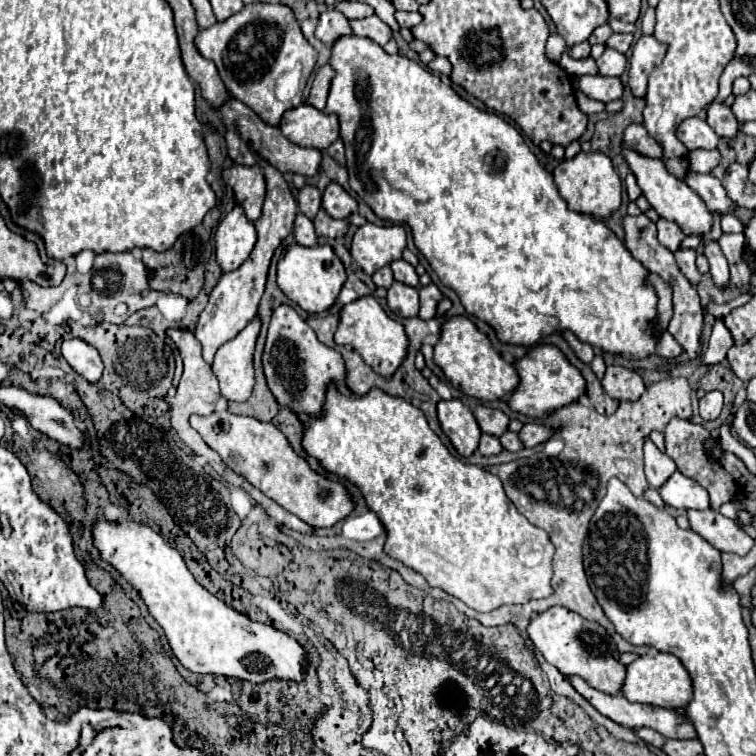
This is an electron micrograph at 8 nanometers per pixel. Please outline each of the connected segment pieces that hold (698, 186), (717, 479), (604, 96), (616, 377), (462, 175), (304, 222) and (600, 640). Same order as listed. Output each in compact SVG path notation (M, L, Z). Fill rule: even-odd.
M687 172L685 178L687 186L697 192L703 202L707 204L707 208L711 212L717 212L719 216L727 216L727 214L735 214L737 204L733 204L733 200L725 198L725 188L721 186L721 180L711 176L711 174L697 174L697 172Z
M673 418L667 428L665 428L665 452L667 456L671 456L677 464L677 470L693 480L697 480L707 492L709 492L709 500L711 500L711 510L719 510L719 506L723 502L729 502L733 498L733 492L741 492L741 486L733 480L733 476L721 466L717 464L717 468L713 468L713 460L709 460L709 454L705 452L705 440L709 438L709 432L701 426L701 424L693 424L691 420L683 420L683 418Z
M581 76L575 82L575 88L581 90L587 98L599 100L603 104L611 100L619 100L623 94L623 84L619 78L605 78L605 76Z
M609 366L605 378L601 380L605 392L615 400L637 400L645 392L645 384L635 370L623 366Z
M355 34L341 36L335 40L331 48L331 60L329 60L335 76L331 80L329 98L325 112L335 112L339 116L341 124L341 140L345 142L345 154L347 154L347 172L349 172L349 184L357 192L357 196L369 204L369 208L381 218L397 224L409 224L413 232L413 240L417 250L425 256L425 260L431 264L435 274L441 278L441 282L457 292L461 298L465 310L473 314L475 318L487 322L497 338L505 344L521 344L521 346L533 346L539 338L545 338L553 332L565 332L571 330L581 342L589 342L591 346L597 346L611 354L623 354L625 358L645 358L651 354L663 356L663 358L677 358L683 350L675 342L675 338L669 332L663 332L659 340L653 340L651 336L651 320L655 320L655 306L657 306L657 294L651 286L645 284L645 276L649 274L625 248L625 244L603 224L593 220L587 214L577 214L567 208L565 200L559 196L557 186L553 182L553 176L539 164L535 154L525 144L523 136L507 124L501 116L481 112L467 100L455 94L455 90L441 82L439 76L423 68L419 62L409 60L401 54L389 56L379 44L375 44L369 38L359 38Z
M297 214L293 236L295 236L295 242L301 246L317 246L317 234L315 234L313 222L305 214Z
M553 606L547 612L541 612L531 618L527 634L533 640L535 648L543 654L543 658L563 676L581 676L595 690L601 690L611 696L621 694L621 686L625 680L625 664L619 662L621 654L617 652L617 646L613 656L613 640L597 622L585 620L577 612L567 610L563 606Z

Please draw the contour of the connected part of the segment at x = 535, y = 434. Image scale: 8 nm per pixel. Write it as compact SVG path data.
M529 422L529 424L525 424L525 426L521 428L519 438L523 440L523 444L525 444L527 448L533 448L533 446L537 446L537 444L547 442L553 434L555 434L553 428L545 426L545 424L539 424L539 422Z

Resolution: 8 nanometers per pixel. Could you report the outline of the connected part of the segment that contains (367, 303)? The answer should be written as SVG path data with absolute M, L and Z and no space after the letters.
M373 296L357 298L341 308L339 326L335 332L335 344L351 346L353 350L357 350L365 360L365 364L369 364L377 374L385 378L393 376L393 372L399 368L399 364L407 354L407 336L403 326L391 320Z

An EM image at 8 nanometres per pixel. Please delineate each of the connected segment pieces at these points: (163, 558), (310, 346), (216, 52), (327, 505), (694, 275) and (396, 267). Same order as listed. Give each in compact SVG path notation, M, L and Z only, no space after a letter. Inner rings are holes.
M103 518L91 526L91 534L101 560L109 562L137 590L149 614L163 628L173 654L187 670L249 682L265 682L271 678L299 682L305 678L303 662L307 650L285 632L269 624L253 622L209 594L193 578L181 554L171 548L161 534L137 522L107 522Z
M281 304L273 310L263 352L263 368L269 390L277 402L297 416L321 414L327 386L333 380L345 380L345 362L341 360L341 354L321 344L307 322L287 304Z
M245 4L241 12L233 14L225 22L217 22L215 26L201 30L195 38L195 46L205 58L215 62L231 96L247 104L269 126L279 126L281 116L289 108L303 104L303 88L317 62L315 48L305 40L293 10L285 4ZM297 66L301 68L299 90L293 98L283 102L275 94L277 80L283 76L283 72L289 72Z
M213 412L211 416L189 418L189 424L199 432L209 448L213 448L239 476L275 500L287 512L295 514L313 528L327 528L343 520L353 510L353 500L339 482L317 476L309 464L295 454L287 438L273 424L259 422L249 416L235 416L231 412Z
M679 248L679 250L675 252L675 258L677 258L677 264L679 264L681 272L685 274L685 278L687 278L693 286L697 286L699 280L701 280L701 272L699 272L697 266L695 266L695 250L683 250L683 248Z
M395 260L395 262L391 262L391 270L393 270L397 282L403 282L403 284L413 286L413 288L419 286L419 276L417 276L415 268L413 268L409 262L405 262L405 260Z

